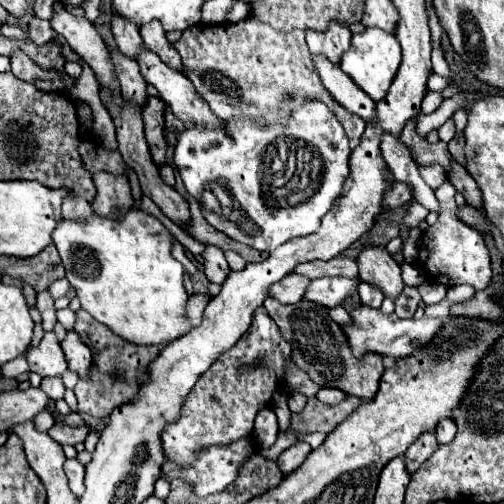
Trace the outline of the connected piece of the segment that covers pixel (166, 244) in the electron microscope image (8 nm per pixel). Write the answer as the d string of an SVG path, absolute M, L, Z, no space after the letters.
M130 208L120 218L104 218L98 214L92 214L86 220L64 218L56 226L52 240L66 268L66 278L80 298L82 308L90 312L98 322L114 330L114 334L130 340L132 344L166 344L188 330L186 320L182 320L182 312L188 300L188 294L184 290L186 270L172 256L174 236L154 216Z

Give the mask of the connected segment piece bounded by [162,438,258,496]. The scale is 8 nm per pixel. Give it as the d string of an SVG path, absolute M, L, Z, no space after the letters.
M246 438L228 446L214 446L198 456L194 468L178 468L176 464L164 462L162 476L166 480L184 478L194 486L198 496L222 492L230 482L234 482L240 464L254 454L254 448L258 448L254 438Z

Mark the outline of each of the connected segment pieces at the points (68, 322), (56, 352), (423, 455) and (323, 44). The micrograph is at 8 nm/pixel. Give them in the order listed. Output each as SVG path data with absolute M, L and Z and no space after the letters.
M64 308L64 310L58 310L58 322L66 328L66 330L72 330L74 322L76 322L76 312L70 310L70 308Z
M46 332L38 346L30 346L26 352L26 360L30 360L30 370L44 376L60 376L68 364L60 342L54 332Z
M422 432L418 436L418 440L406 450L406 464L408 464L408 472L416 472L420 468L422 462L428 460L428 456L432 452L436 452L438 448L438 440L436 440L436 432Z
M332 20L324 32L306 30L306 42L312 54L324 54L334 64L338 64L338 56L350 48L352 32L344 24Z

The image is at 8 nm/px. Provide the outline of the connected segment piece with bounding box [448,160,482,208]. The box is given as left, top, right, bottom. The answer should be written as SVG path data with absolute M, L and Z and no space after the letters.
M452 160L452 168L454 172L448 176L448 180L452 182L452 186L462 192L462 196L466 198L468 206L474 206L474 208L482 208L482 190L478 188L476 180L468 174L466 168L462 168L458 162Z

